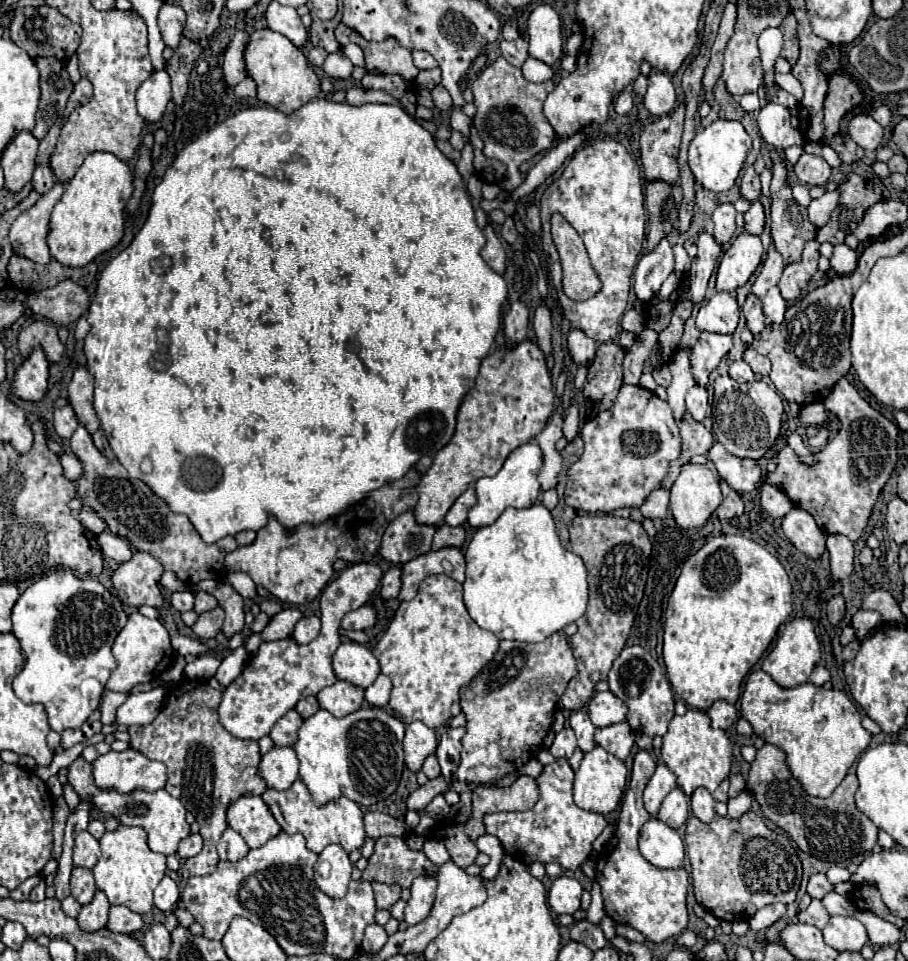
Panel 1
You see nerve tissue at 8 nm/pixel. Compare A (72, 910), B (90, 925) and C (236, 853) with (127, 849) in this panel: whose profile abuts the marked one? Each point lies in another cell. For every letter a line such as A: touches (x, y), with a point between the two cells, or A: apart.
A: apart
B: touches (105, 894)
C: apart

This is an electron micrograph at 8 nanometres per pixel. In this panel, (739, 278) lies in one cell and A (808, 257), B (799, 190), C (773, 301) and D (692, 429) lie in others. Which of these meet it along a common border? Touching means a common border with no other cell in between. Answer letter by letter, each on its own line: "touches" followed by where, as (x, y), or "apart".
A: apart
B: apart
C: apart
D: apart

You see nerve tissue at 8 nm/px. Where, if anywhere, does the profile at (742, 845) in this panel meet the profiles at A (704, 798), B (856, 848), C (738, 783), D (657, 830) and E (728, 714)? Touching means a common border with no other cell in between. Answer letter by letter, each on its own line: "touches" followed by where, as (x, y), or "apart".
A: touches (702, 821)
B: touches (787, 835)
C: apart
D: touches (685, 845)
E: apart

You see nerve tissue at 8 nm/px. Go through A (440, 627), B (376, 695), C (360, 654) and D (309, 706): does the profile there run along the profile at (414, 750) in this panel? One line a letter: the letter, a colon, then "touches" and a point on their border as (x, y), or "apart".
A: touches (422, 723)
B: apart
C: apart
D: apart

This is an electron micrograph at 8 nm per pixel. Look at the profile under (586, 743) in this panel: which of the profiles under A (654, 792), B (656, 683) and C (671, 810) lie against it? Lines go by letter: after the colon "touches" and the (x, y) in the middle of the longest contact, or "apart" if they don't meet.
A: apart
B: apart
C: apart

